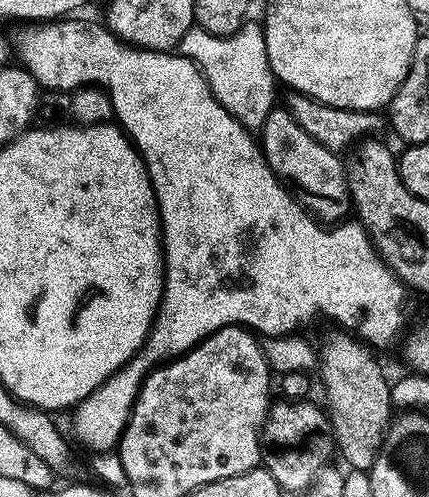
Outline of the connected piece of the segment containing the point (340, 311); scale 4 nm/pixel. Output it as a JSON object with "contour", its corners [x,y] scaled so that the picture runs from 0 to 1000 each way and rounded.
{"contour":[[[138,40],[131,44],[121,44],[114,48],[70,48],[63,50],[61,62],[54,64],[51,70],[42,76],[42,109],[37,101],[37,117],[44,117],[49,131],[58,135],[58,139],[70,143],[72,153],[82,161],[89,163],[91,175],[100,183],[152,183],[152,185],[179,185],[193,177],[226,177],[233,181],[242,181],[249,193],[256,197],[256,207],[266,211],[266,233],[273,245],[273,252],[282,254],[287,262],[291,262],[294,272],[301,274],[305,286],[312,288],[322,298],[322,308],[331,312],[333,326],[340,328],[340,344],[350,348],[350,366],[359,372],[359,396],[368,402],[368,429],[378,441],[378,483],[382,489],[382,590],[378,596],[378,618],[368,622],[368,638],[359,644],[359,658],[350,664],[350,680],[340,686],[338,696],[331,698],[329,708],[319,712],[310,724],[291,736],[287,744],[280,748],[270,748],[261,759],[249,765],[249,769],[235,777],[228,787],[210,797],[205,805],[196,805],[177,823],[170,827],[168,839],[172,839],[172,865],[182,871],[182,881],[193,889],[196,895],[203,897],[210,905],[256,905],[263,907],[268,899],[277,895],[284,887],[284,871],[294,867],[298,861],[298,853],[303,851],[303,839],[308,837],[308,829],[312,827],[312,815],[317,813],[317,805],[326,797],[326,789],[331,787],[331,773],[340,767],[340,759],[347,757],[359,744],[366,744],[373,736],[385,736],[389,728],[403,728],[408,720],[422,720],[427,712],[441,712],[445,704],[452,704],[464,696],[469,688],[480,680],[492,680],[497,672],[503,668],[513,668],[522,660],[531,660],[534,656],[559,656],[566,658],[594,674],[613,676],[611,672],[620,672],[618,678],[622,682],[634,680],[662,680],[669,676],[685,676],[697,670],[695,664],[702,656],[723,656],[732,646],[739,644],[741,638],[751,640],[772,640],[779,648],[790,648],[790,658],[804,660],[809,666],[825,668],[832,666],[832,656],[844,648],[844,672],[839,670],[841,686],[851,688],[855,696],[865,700],[879,700],[879,696],[909,696],[918,686],[925,684],[928,678],[935,682],[939,678],[937,662],[946,656],[946,590],[951,590],[949,577],[935,565],[935,561],[925,559],[918,553],[916,543],[911,543],[909,533],[890,521],[888,511],[881,509],[881,503],[872,495],[872,487],[862,481],[862,471],[855,467],[853,457],[844,453],[841,447],[832,443],[809,443],[795,451],[779,453],[760,453],[741,445],[741,441],[730,439],[720,427],[704,416],[695,408],[692,398],[685,396],[683,390],[676,388],[674,382],[660,374],[657,364],[639,352],[634,346],[634,338],[627,330],[620,328],[620,314],[611,306],[611,296],[597,284],[594,272],[585,268],[585,264],[569,260],[545,235],[534,229],[522,215],[513,209],[513,201],[503,201],[503,193],[494,185],[494,177],[480,165],[480,157],[471,151],[471,143],[464,141],[462,133],[452,125],[438,123],[438,119],[427,117],[422,113],[408,113],[396,105],[371,105],[366,101],[326,101],[310,93],[298,93],[294,87],[277,82],[266,68],[259,68],[254,58],[245,50],[238,52],[219,52],[210,54],[200,44],[172,44],[182,40]]]}

